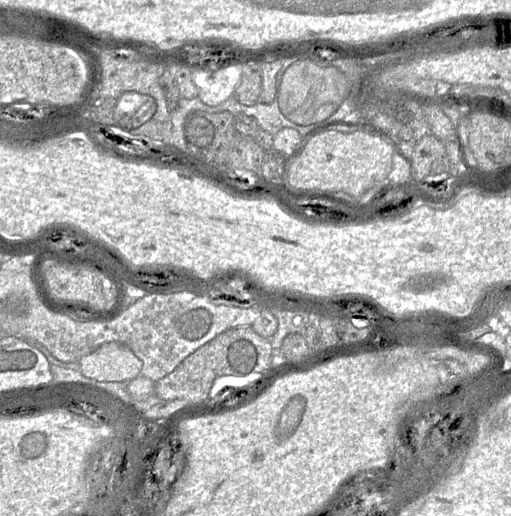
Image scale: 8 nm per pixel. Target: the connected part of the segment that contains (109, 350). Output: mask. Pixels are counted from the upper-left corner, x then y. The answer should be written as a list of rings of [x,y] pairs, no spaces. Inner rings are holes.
[[[106,342],[92,353],[83,356],[80,372],[102,382],[130,382],[138,377],[142,361],[120,342]]]

